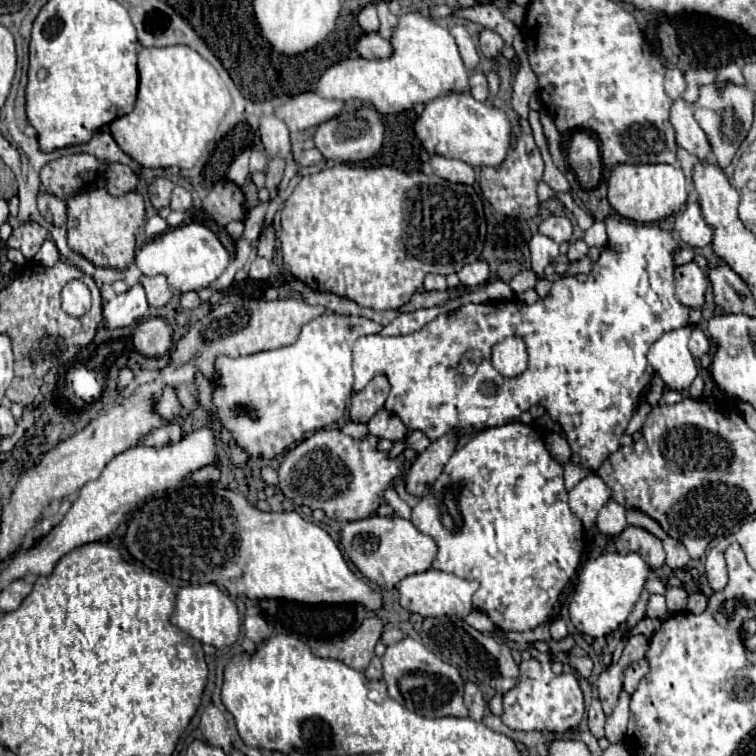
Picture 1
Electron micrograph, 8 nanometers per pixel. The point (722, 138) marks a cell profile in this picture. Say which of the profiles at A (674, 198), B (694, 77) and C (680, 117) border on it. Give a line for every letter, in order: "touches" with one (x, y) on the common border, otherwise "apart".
A: apart
B: touches (699, 91)
C: touches (702, 129)

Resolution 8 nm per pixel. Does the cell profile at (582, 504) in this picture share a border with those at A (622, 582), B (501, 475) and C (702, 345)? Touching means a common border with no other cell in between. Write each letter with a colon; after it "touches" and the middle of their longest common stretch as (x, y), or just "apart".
A: apart
B: touches (573, 512)
C: apart

